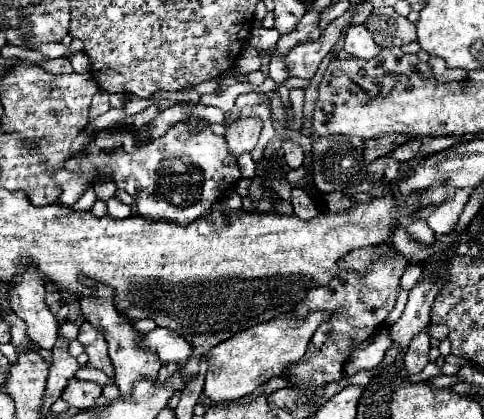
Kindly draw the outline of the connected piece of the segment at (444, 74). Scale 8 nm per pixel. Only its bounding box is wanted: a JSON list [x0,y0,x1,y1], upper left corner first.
[428,56,468,82]

